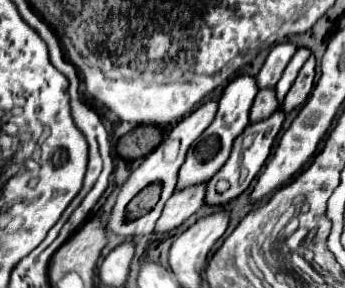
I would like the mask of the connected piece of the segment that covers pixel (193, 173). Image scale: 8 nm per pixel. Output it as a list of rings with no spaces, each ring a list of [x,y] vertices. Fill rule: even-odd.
[[[239,76],[235,78],[223,92],[221,100],[219,100],[219,110],[215,120],[211,122],[211,126],[201,134],[201,138],[197,138],[197,142],[193,142],[193,146],[189,148],[189,154],[185,156],[185,162],[181,164],[181,170],[177,174],[177,186],[175,192],[185,190],[189,186],[197,186],[197,184],[205,184],[209,182],[215,172],[227,162],[229,154],[231,154],[231,146],[233,140],[245,130],[245,126],[249,124],[249,110],[253,104],[253,98],[257,94],[257,84],[253,76]]]

